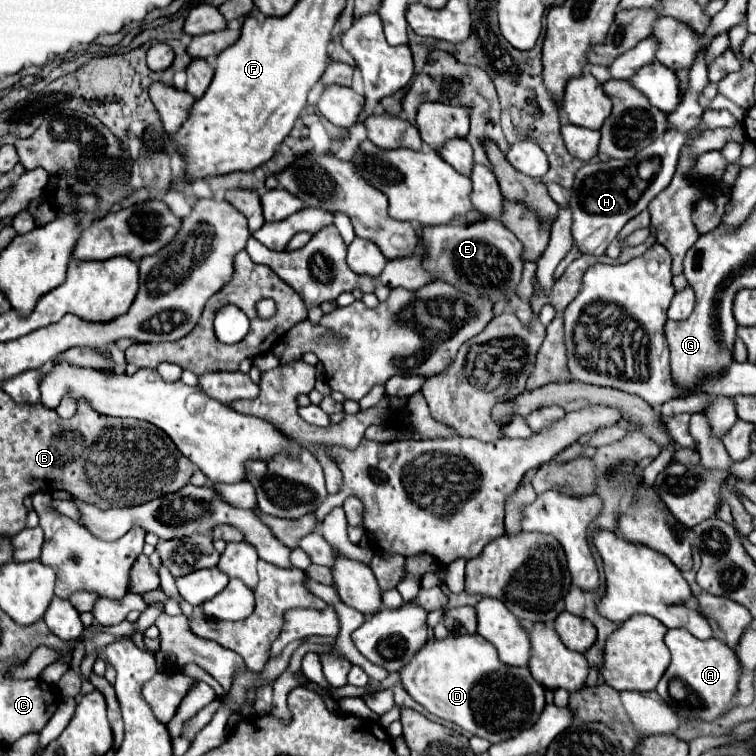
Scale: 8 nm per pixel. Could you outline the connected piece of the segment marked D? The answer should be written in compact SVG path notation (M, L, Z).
M478 633L464 635L464 637L446 637L428 641L404 669L400 669L402 685L412 695L414 701L418 701L426 711L432 715L452 721L460 725L464 731L470 731L476 737L488 739L490 743L498 743L504 739L514 737L522 729L530 729L540 713L546 707L544 701L544 687L534 681L528 667L510 667L504 665L496 657L496 647L490 641L484 641Z

